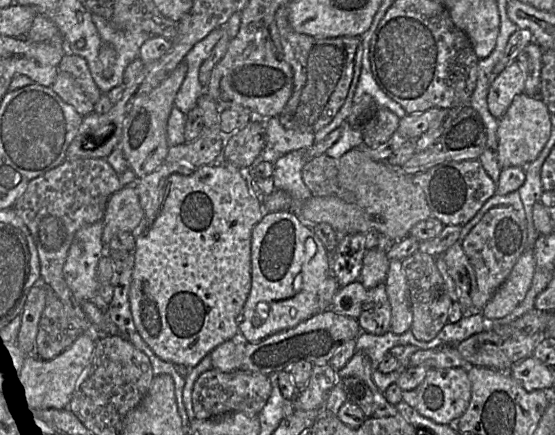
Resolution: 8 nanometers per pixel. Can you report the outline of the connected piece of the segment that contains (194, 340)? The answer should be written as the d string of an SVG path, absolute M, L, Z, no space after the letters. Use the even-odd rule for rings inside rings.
M225 163L201 166L196 168L194 173L189 176L172 174L168 177L157 211L153 216L144 218L141 223L141 231L135 237L134 265L129 290L129 303L135 327L144 342L160 359L172 364L181 364L193 368L220 344L239 338L237 317L243 310L252 284L252 231L262 220L265 213L267 212L264 211L263 205L258 202L251 191L250 179L247 173Z

